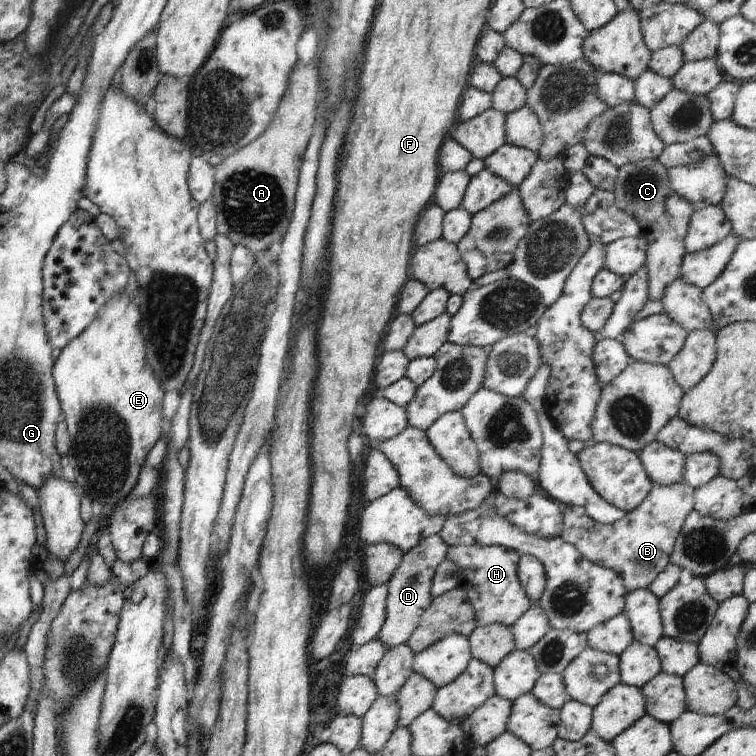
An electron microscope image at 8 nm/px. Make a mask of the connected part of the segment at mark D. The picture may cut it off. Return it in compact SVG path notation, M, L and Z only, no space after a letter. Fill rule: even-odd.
M439 534L424 538L414 548L404 553L398 568L387 582L386 618L377 639L389 648L407 644L410 635L416 630L422 613L430 606L432 581L440 563L447 557L449 546Z

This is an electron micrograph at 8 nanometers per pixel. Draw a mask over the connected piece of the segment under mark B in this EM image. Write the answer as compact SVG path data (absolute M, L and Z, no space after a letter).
M686 481L672 486L653 485L644 502L634 510L627 512L622 520L618 520L614 524L605 525L594 520L586 516L586 513L578 506L563 507L564 530L560 537L568 544L573 544L586 560L617 572L618 576L621 576L627 592L630 593L636 589L647 589L656 580L658 574L668 566L676 537L680 534L686 517L693 509L693 488Z

